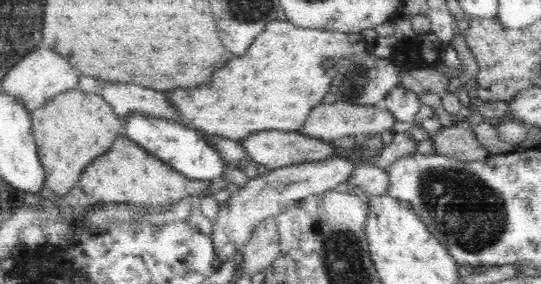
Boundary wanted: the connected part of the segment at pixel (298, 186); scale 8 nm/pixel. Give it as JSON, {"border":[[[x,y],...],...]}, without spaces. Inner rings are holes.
{"border":[[[331,158],[312,161],[269,170],[265,175],[251,179],[243,189],[232,191],[231,198],[222,204],[218,218],[213,222],[209,234],[212,236],[217,268],[228,258],[234,256],[249,242],[255,228],[270,216],[276,217],[287,208],[311,195],[324,194],[334,190],[336,186],[350,180],[356,170],[355,160]]]}

